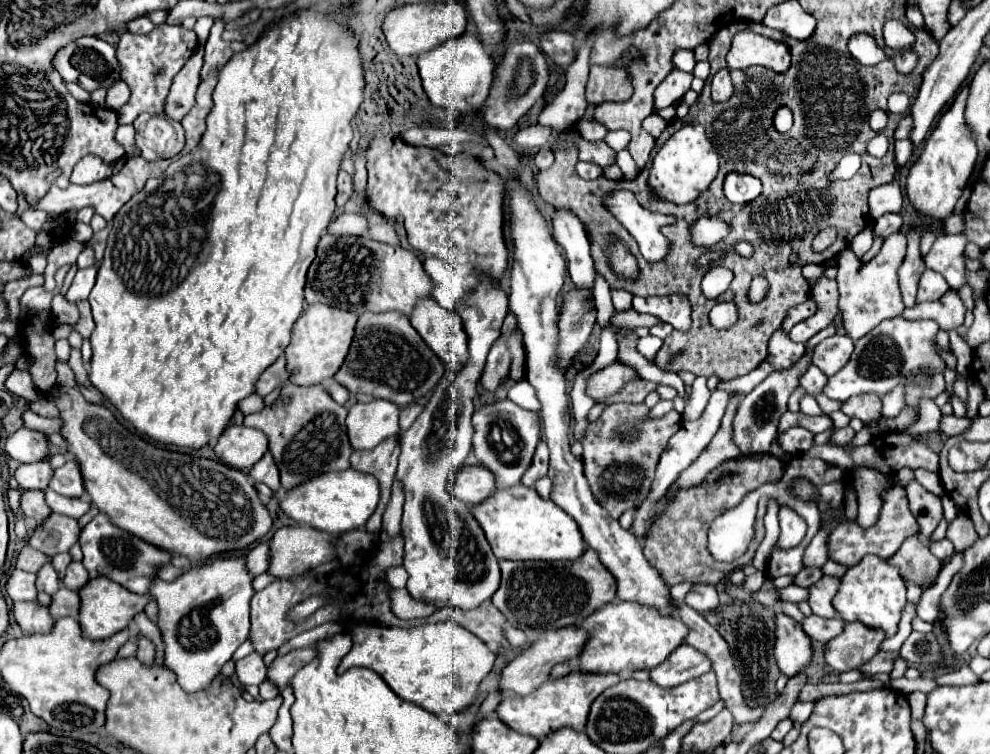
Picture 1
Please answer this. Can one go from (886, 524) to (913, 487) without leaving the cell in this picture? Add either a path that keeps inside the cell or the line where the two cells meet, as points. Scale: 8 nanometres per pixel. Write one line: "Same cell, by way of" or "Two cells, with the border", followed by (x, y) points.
Two cells, with the border (906, 489), (909, 509), (915, 516), (919, 526), (918, 535)

